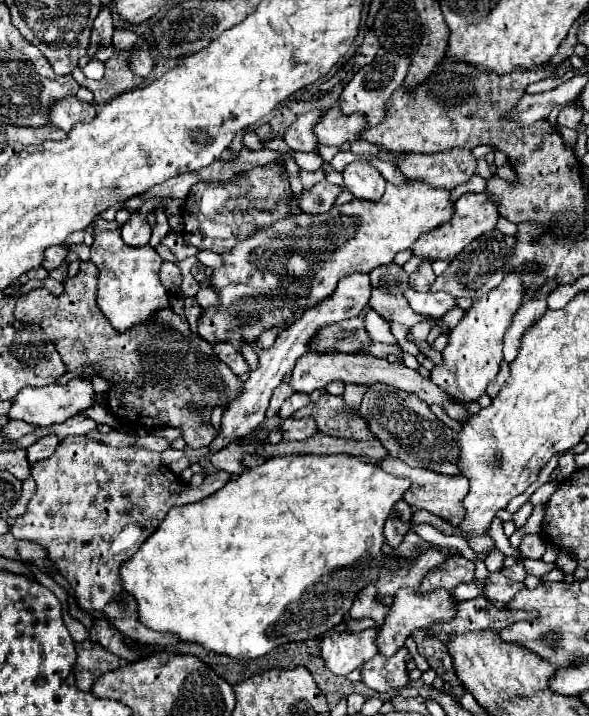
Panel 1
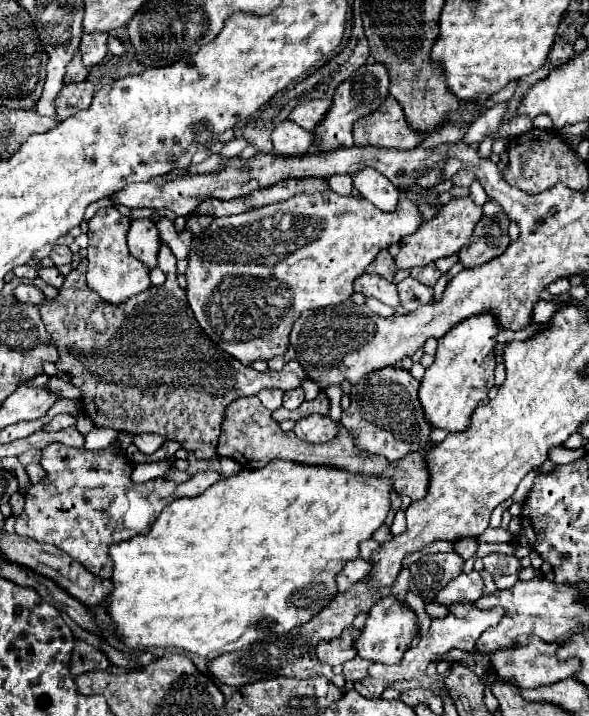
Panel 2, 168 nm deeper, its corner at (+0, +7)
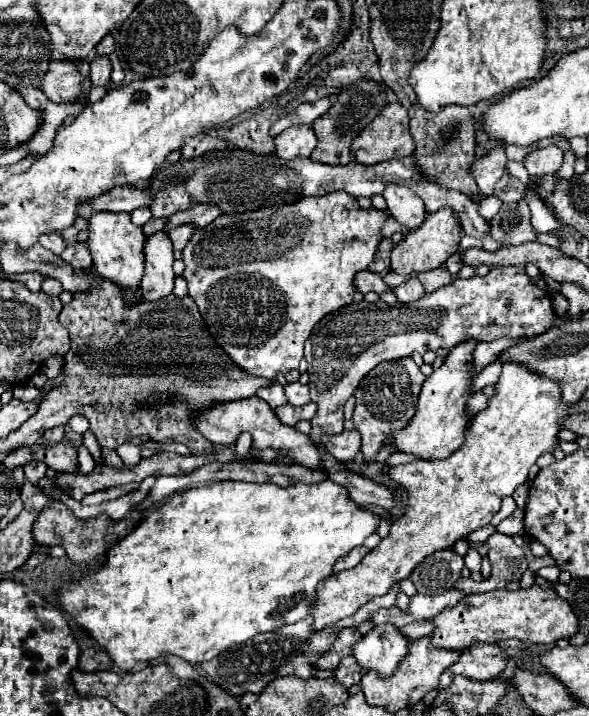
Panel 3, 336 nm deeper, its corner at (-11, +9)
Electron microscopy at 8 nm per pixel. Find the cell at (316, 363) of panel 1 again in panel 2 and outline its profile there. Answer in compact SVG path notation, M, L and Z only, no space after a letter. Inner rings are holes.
M161 243L157 253L157 267L165 271L167 281L161 287L151 287L137 297L131 297L121 307L105 305L97 293L87 287L85 271L87 261L81 257L79 265L65 277L63 287L55 299L45 299L43 291L31 283L21 283L15 289L15 299L19 303L37 305L41 319L47 327L47 333L59 349L59 361L55 367L71 375L71 383L83 391L85 413L93 419L97 427L111 427L127 433L157 433L167 439L175 439L189 453L195 453L197 459L215 457L217 439L221 433L221 423L225 409L239 397L257 395L265 387L279 387L283 391L301 387L307 379L305 369L299 361L289 361L281 371L255 371L247 365L241 365L235 357L217 347L197 325L194 314L189 309L185 291L177 283L177 259L171 249Z

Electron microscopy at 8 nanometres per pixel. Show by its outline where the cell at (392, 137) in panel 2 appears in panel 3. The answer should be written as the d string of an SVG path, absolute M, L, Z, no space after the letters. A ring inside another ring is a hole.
M400 103L386 105L352 141L352 153L362 165L412 155L412 137L408 133L408 113L404 107Z

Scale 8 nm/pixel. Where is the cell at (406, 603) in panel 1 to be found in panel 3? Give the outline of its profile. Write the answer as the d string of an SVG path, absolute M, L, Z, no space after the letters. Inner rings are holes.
M378 625L368 631L358 643L352 647L352 657L356 663L370 671L378 671L382 679L390 677L392 671L400 665L400 659L408 653L408 639L396 631L396 627Z

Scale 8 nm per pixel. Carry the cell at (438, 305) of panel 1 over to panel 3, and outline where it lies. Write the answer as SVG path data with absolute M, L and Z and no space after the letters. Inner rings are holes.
M412 277L412 279L404 281L402 285L398 285L394 289L394 295L400 303L412 303L424 295L424 287L420 287L420 281L416 277Z

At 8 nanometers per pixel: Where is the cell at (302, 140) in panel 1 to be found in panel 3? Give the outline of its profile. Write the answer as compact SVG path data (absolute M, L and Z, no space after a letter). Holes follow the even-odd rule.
M292 125L282 131L276 139L276 155L280 159L308 157L316 147L316 135L310 125Z

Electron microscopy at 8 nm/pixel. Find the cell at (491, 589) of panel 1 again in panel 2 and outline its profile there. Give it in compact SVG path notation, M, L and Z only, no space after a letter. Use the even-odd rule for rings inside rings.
M477 571L461 573L435 597L435 601L443 605L451 605L455 601L477 601L483 597L483 577Z

